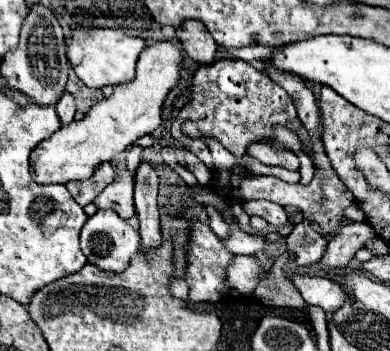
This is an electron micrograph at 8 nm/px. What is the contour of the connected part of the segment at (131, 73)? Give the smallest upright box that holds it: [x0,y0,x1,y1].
[65,27,145,89]

